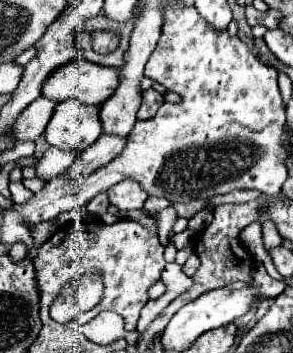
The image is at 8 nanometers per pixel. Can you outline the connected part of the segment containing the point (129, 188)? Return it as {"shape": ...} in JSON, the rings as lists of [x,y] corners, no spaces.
{"shape":[[[129,178],[111,186],[107,190],[107,196],[109,196],[109,202],[119,208],[119,212],[143,208],[143,202],[147,200],[147,194],[141,190],[141,186]]]}

